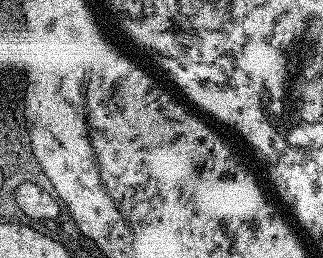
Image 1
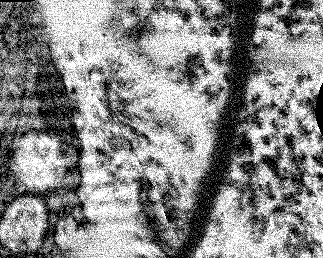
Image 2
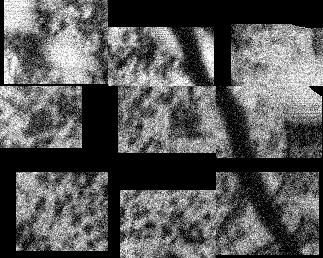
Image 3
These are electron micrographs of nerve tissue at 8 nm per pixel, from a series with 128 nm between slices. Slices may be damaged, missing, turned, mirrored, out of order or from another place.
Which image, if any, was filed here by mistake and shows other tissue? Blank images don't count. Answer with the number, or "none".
none

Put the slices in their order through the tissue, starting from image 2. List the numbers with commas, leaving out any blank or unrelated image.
2, 1, 3

